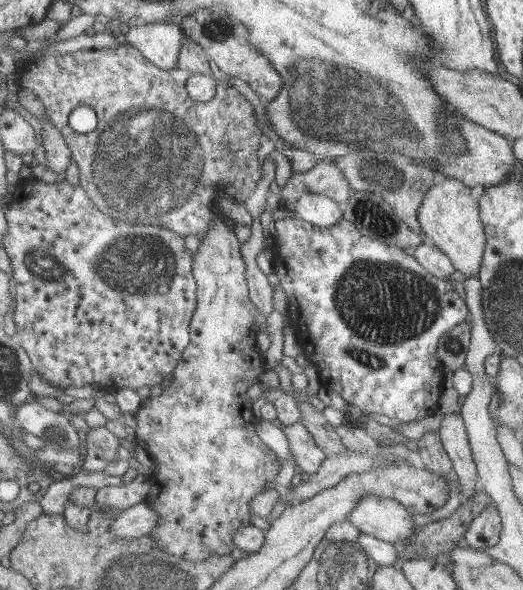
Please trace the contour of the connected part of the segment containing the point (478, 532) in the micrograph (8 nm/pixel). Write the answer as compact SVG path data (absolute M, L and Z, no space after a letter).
M493 501L472 520L465 533L464 543L470 548L490 550L500 542L502 529L502 517Z

